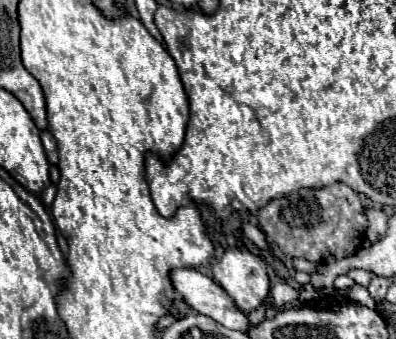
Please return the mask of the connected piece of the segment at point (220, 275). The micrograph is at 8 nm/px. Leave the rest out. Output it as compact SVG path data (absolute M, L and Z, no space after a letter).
M226 250L212 266L212 278L234 298L234 304L244 314L254 312L270 294L266 266L248 250Z

